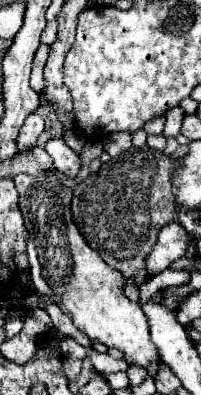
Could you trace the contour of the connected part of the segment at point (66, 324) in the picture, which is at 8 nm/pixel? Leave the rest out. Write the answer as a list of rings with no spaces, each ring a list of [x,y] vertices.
[[[47,301],[47,309],[45,309],[45,311],[49,313],[49,317],[51,317],[51,321],[53,321],[53,327],[55,327],[63,337],[71,337],[71,339],[75,339],[79,345],[89,349],[93,348],[90,339],[73,325],[73,321],[71,321],[69,315],[63,315],[63,311],[61,311],[59,305]]]

